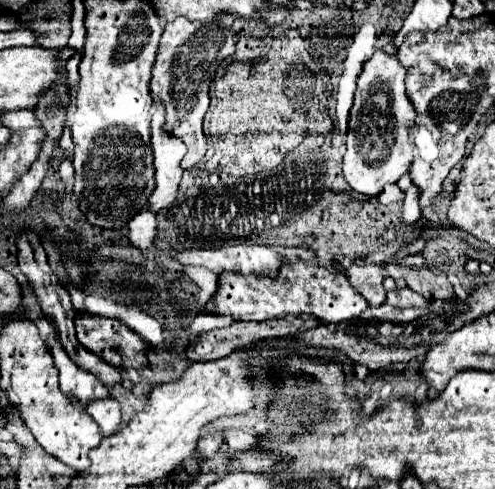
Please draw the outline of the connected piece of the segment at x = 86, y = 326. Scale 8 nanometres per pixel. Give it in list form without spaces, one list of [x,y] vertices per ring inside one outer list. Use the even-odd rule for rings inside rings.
[[[78,313],[76,315],[76,339],[92,353],[96,353],[98,357],[102,357],[104,361],[108,361],[112,367],[124,369],[124,367],[134,367],[136,371],[144,369],[148,365],[148,345],[140,339],[138,333],[134,333],[132,329],[128,329],[126,325],[122,325],[118,319],[108,319],[108,317],[100,317],[100,315],[90,315],[90,313]]]

